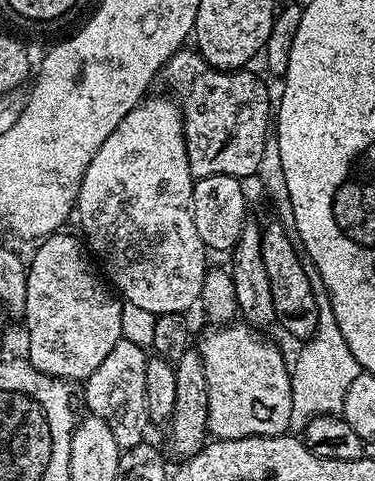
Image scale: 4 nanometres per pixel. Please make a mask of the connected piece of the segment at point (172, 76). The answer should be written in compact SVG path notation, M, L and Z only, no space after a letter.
M180 48L175 54L171 55L163 65L161 71L161 78L164 78L169 85L175 86L177 101L179 109L183 111L183 135L185 136L185 144L187 145L187 155L189 156L189 168L192 175L196 179L204 178L205 176L213 176L214 174L228 174L240 180L247 180L247 177L255 176L258 172L258 164L261 162L261 156L265 149L265 138L273 126L273 94L267 91L267 86L255 74L250 74L250 69L240 68L238 70L217 70L214 66L210 66L203 59L202 54L196 52L194 49L187 50L188 48Z

